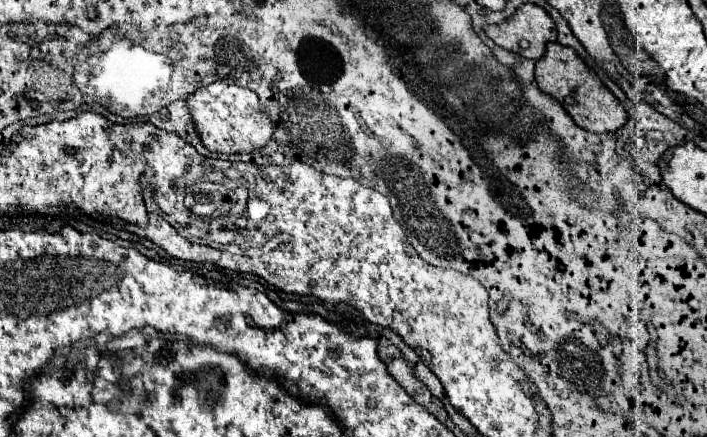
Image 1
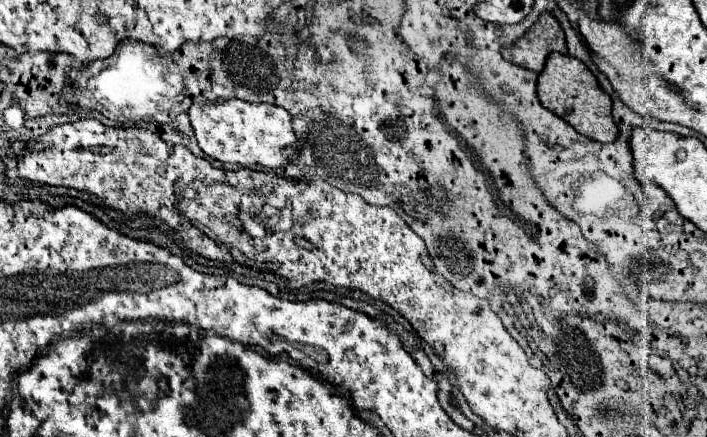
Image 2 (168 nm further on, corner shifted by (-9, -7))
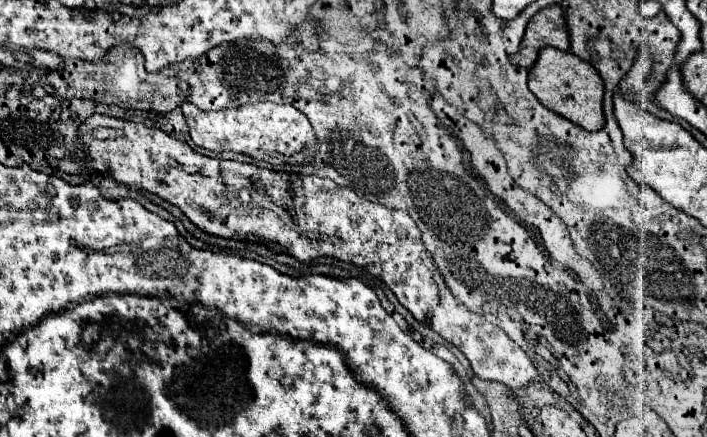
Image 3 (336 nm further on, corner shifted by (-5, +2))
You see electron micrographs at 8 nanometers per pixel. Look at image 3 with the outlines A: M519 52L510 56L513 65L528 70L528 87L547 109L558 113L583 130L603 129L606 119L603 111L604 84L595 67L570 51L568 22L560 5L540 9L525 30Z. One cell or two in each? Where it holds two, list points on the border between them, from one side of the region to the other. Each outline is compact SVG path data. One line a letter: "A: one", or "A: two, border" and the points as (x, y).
A: two, border (569, 51), (547, 45), (538, 53), (536, 60), (529, 70)

